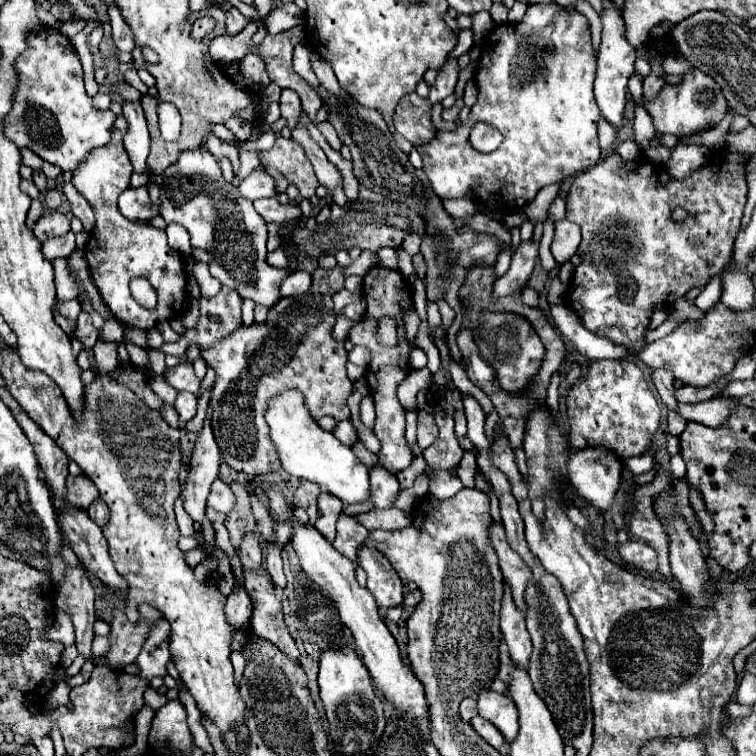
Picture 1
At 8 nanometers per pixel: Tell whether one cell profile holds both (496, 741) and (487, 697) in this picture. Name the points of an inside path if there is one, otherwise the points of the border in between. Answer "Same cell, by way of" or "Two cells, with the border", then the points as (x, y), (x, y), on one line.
Two cells, with the border (478, 714), (495, 725), (503, 734), (506, 742)

